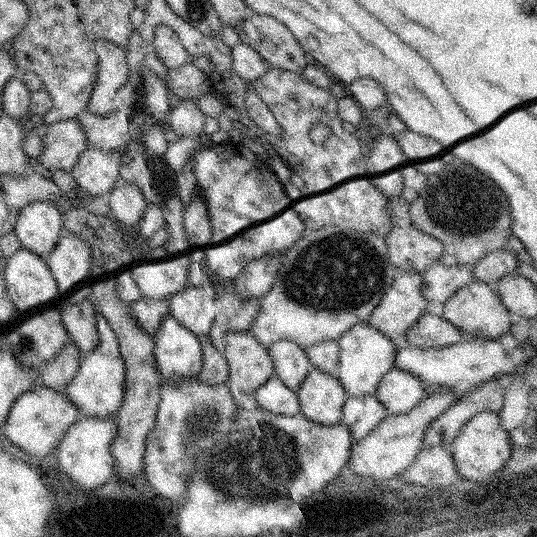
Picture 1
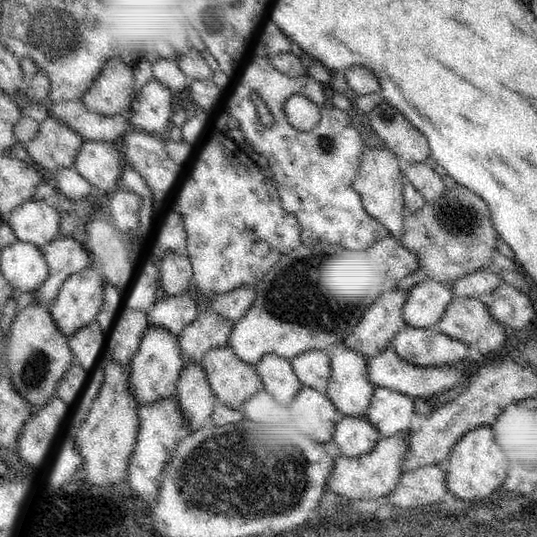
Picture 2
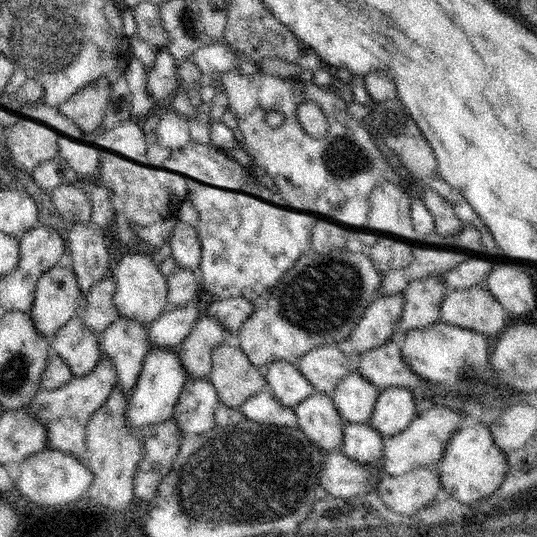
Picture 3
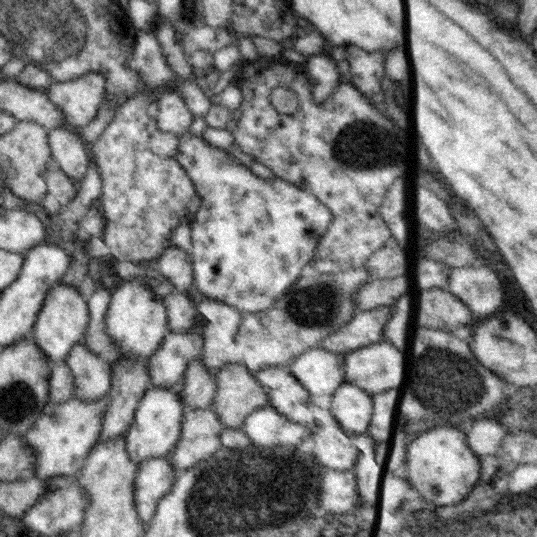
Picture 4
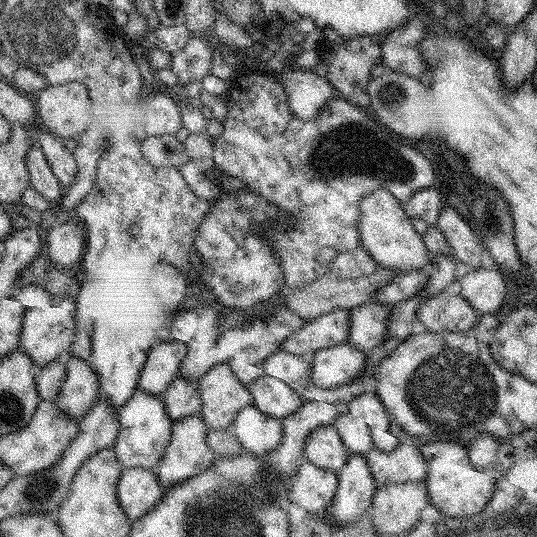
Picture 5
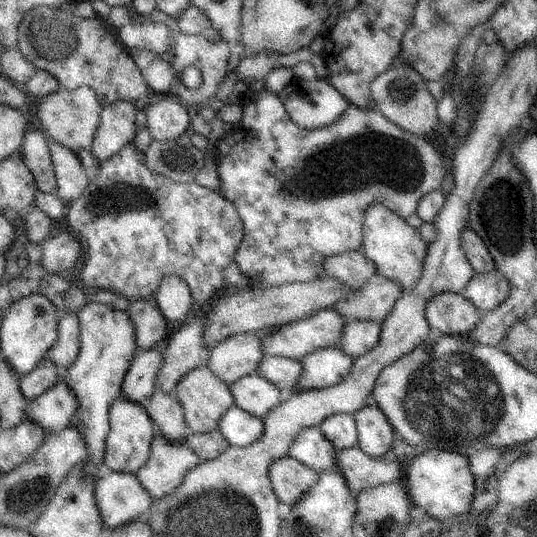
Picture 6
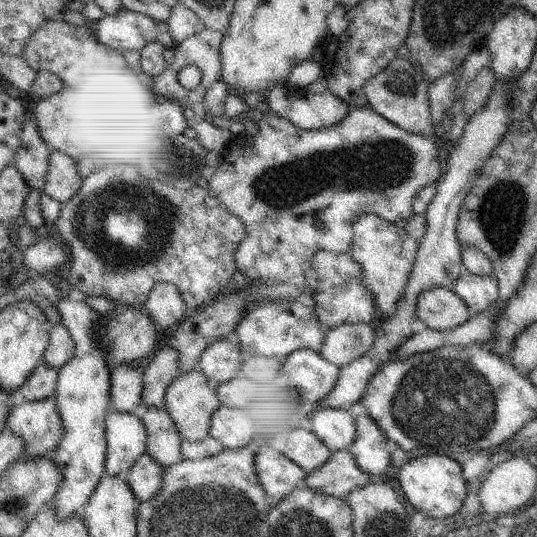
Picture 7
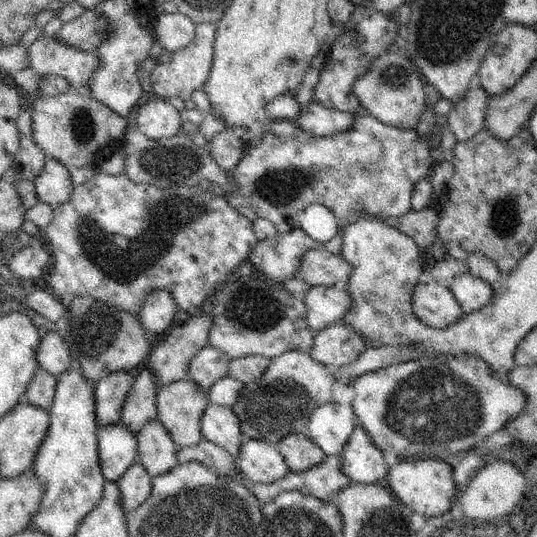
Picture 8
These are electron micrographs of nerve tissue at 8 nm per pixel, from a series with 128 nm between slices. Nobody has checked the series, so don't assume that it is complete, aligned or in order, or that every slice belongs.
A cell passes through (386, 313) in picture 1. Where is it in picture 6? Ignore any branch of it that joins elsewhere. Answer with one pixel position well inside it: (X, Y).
(323, 331)

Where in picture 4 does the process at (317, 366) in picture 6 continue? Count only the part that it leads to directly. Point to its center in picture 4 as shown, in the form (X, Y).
(378, 368)

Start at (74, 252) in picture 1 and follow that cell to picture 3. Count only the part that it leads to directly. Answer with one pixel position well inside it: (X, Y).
(40, 249)

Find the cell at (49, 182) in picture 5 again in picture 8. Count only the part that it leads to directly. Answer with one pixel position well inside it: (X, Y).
(29, 161)

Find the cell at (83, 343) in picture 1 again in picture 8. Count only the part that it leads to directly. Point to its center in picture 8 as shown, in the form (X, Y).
(16, 439)

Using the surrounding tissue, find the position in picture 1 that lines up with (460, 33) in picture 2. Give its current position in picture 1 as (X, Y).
(473, 41)

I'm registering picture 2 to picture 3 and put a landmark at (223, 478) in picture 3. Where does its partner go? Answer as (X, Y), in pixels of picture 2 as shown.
(215, 481)

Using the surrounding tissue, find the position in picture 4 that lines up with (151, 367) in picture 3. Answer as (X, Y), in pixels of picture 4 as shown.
(162, 380)

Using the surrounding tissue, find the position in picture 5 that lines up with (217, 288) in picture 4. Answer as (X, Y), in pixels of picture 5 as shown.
(208, 291)

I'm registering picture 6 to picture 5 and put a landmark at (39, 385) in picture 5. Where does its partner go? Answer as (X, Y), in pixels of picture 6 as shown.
(29, 382)

